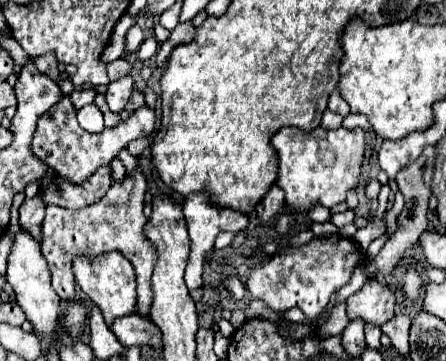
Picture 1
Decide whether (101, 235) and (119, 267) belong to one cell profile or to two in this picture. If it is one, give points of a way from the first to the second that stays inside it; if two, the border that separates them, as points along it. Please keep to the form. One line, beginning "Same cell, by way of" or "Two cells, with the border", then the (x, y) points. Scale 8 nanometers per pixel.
Two cells, with the border (72, 264), (76, 257), (82, 255), (96, 258), (97, 256), (108, 254), (110, 251), (119, 251), (134, 267), (137, 283), (137, 303)

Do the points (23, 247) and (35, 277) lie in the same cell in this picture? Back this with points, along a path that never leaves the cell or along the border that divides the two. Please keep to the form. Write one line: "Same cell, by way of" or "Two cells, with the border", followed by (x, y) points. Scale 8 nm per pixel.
Same cell, by way of (29, 262)

